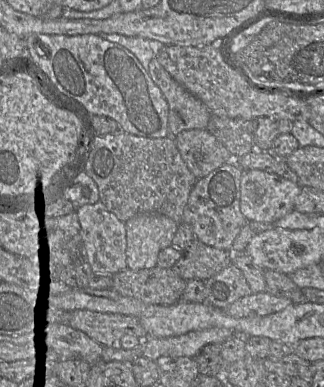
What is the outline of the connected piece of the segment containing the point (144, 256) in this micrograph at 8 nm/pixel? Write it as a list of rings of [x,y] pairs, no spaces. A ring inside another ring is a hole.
[[[140,213],[125,222],[126,263],[130,270],[152,269],[157,267],[159,253],[170,247],[178,229],[172,219],[158,213]]]

